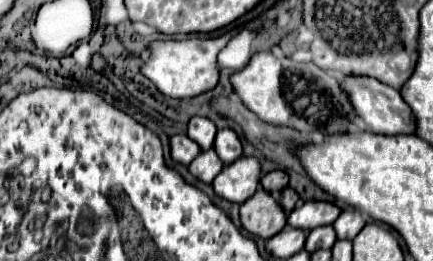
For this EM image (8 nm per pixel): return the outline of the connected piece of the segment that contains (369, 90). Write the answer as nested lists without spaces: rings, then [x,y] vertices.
[[[347,75],[343,81],[339,81],[339,87],[349,97],[353,111],[367,123],[367,127],[371,127],[371,131],[385,135],[415,133],[415,117],[397,89],[365,75]]]

